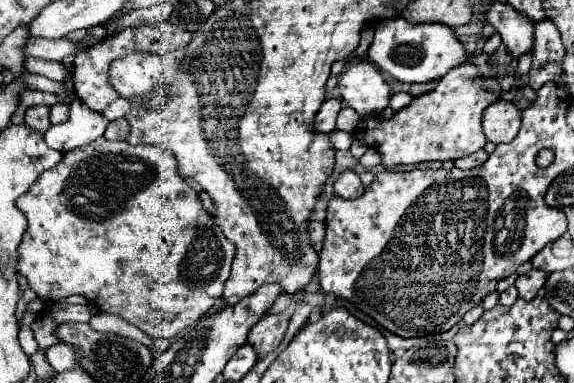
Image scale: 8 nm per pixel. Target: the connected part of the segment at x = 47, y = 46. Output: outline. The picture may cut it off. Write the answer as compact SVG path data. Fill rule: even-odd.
M66 37L62 39L30 39L24 47L24 55L32 55L32 57L42 57L42 59L50 59L50 61L62 61L62 57L76 53L76 43L68 41Z

